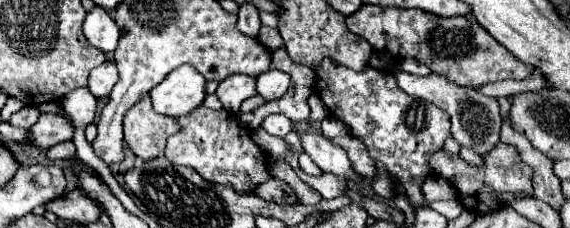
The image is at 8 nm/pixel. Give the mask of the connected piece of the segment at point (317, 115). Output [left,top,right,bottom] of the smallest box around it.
[310,95,328,125]

